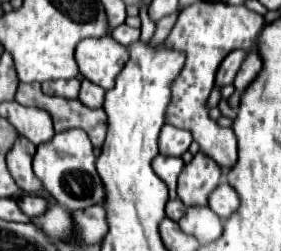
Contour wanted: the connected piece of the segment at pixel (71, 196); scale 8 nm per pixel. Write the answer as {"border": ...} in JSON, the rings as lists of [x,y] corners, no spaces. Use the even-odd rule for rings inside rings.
{"border":[[[67,129],[55,133],[55,137],[37,145],[37,153],[33,157],[33,171],[41,179],[43,187],[57,199],[57,203],[69,211],[85,209],[103,203],[105,199],[101,179],[95,171],[93,145],[83,129]]]}

